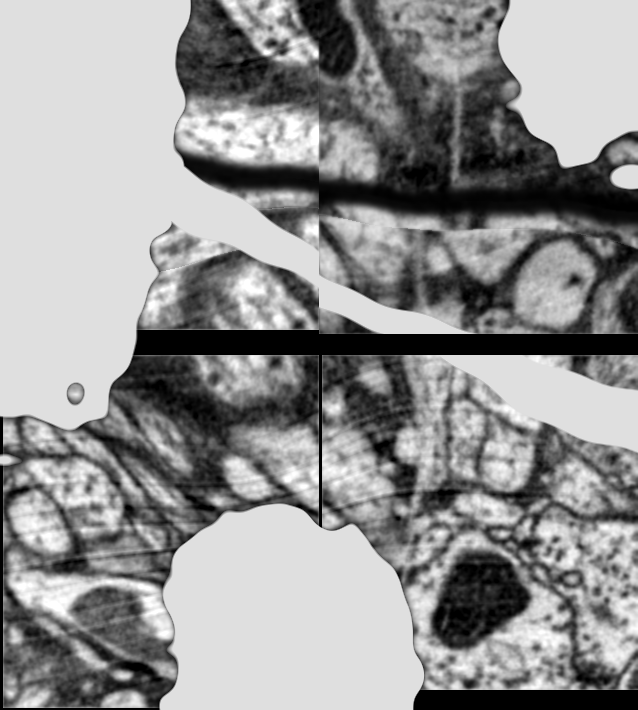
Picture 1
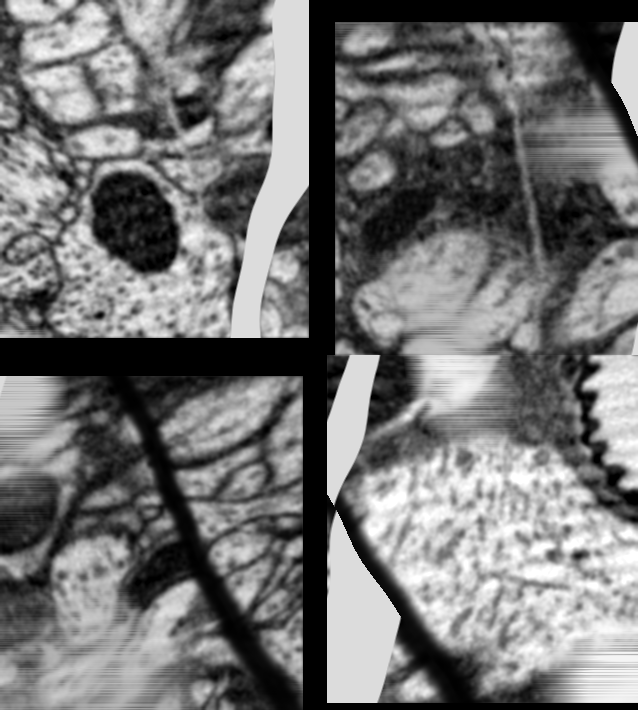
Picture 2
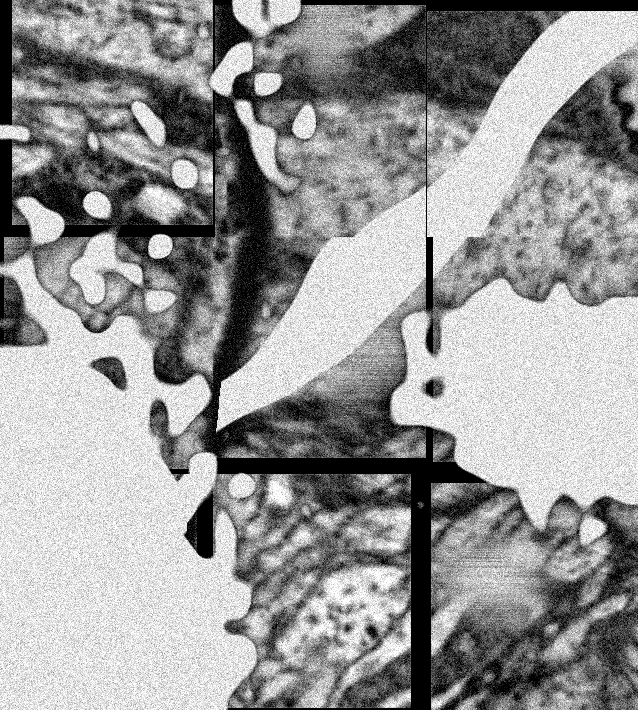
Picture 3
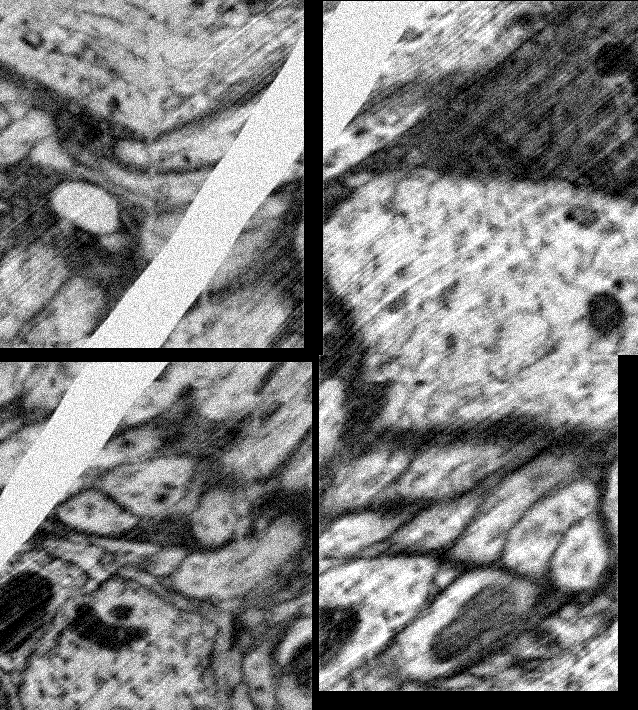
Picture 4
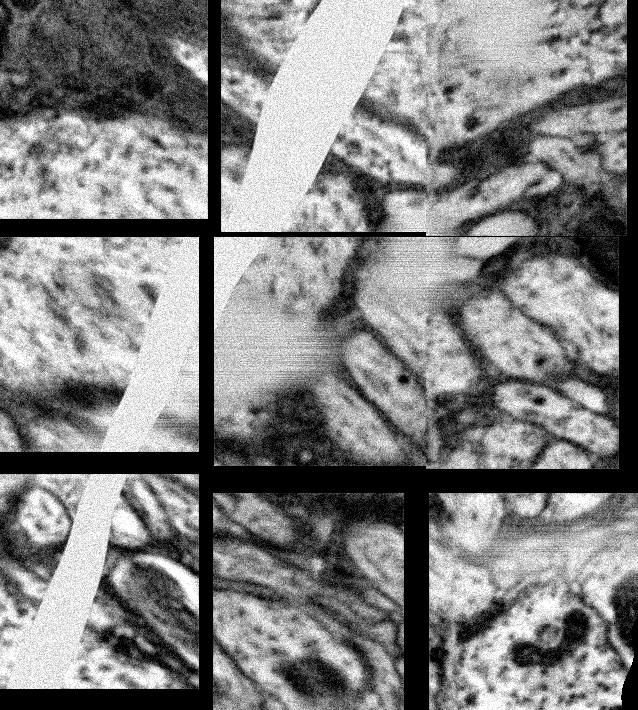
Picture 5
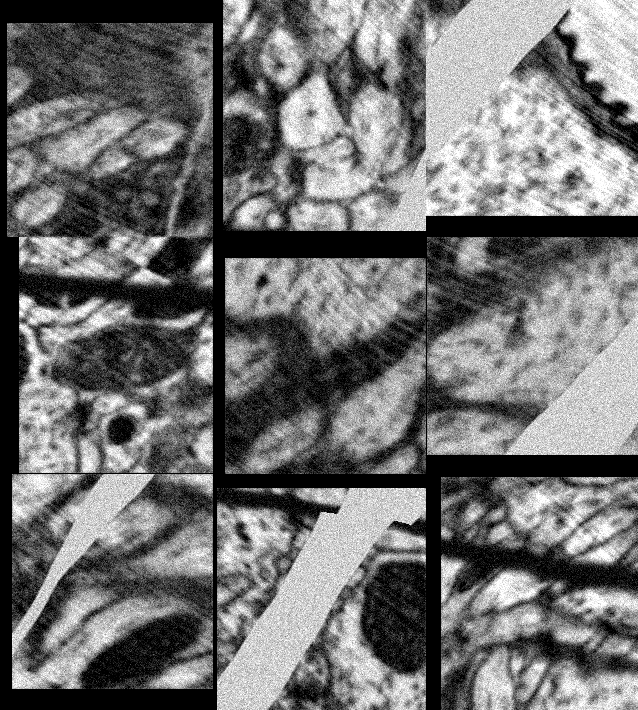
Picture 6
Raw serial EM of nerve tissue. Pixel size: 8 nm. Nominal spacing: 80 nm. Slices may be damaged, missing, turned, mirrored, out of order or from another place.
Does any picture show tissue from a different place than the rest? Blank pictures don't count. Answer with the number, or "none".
none

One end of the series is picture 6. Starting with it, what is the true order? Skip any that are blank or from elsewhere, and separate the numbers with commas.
6, 2, 1, 3, 5, 4

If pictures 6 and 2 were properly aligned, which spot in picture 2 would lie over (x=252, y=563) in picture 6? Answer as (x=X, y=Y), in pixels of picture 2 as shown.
(x=41, y=226)

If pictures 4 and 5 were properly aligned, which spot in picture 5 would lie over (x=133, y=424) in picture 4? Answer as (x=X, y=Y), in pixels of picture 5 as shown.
(x=535, y=382)

